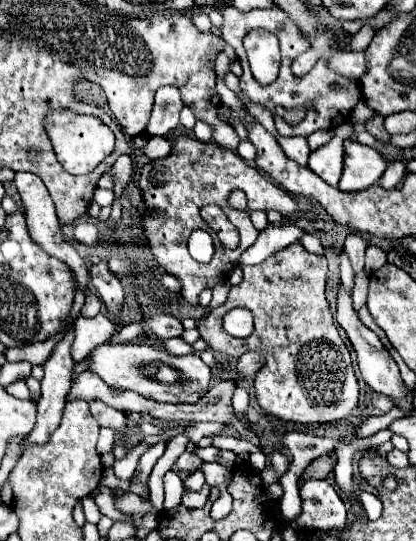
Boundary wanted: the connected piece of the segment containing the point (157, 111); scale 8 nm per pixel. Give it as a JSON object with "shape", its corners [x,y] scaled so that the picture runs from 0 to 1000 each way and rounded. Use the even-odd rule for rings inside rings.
{"shape":[[[394,159],[375,170],[370,203],[351,244],[365,251],[399,251],[428,233],[428,211],[438,203],[438,181],[418,159]]]}

